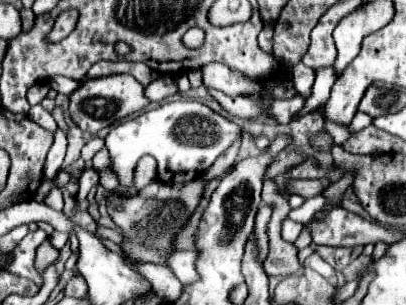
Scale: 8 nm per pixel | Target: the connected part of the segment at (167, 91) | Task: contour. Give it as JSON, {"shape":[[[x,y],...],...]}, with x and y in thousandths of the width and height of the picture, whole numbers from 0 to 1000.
{"shape":[[[397,239],[372,279],[357,285],[357,311],[382,338],[392,338],[401,325],[416,325],[416,318],[426,318],[436,305],[441,305],[441,292],[436,292],[431,252],[426,246],[406,246],[406,239]]]}

